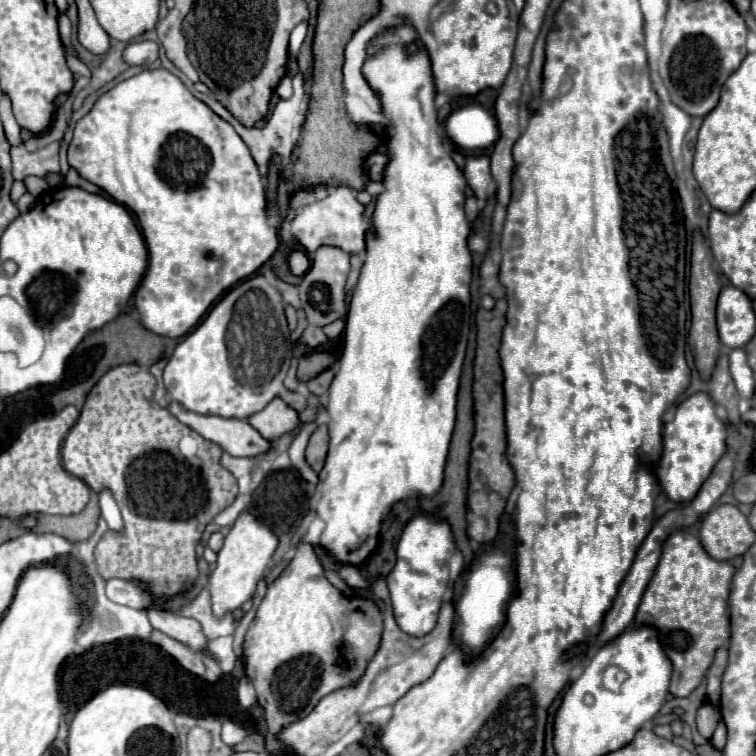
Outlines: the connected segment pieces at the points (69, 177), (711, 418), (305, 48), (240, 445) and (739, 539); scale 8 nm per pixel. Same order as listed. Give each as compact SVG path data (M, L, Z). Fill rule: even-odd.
M73 168L65 174L65 186L69 186L69 188L77 186L77 188L81 188L81 190L85 190L85 192L91 192L91 194L103 194L101 188L97 188L97 186L93 186L91 182L83 180L83 178L73 170Z
M697 392L677 406L675 418L663 428L663 456L657 466L663 492L673 502L689 502L727 450L727 424L715 414L715 402L707 392Z
M309 32L309 36L303 40L303 46L301 46L299 56L297 56L299 70L307 74L307 84L311 84L311 72L313 72L313 52L311 52L311 44L313 44L313 34Z
M171 400L167 410L185 426L201 434L203 438L221 446L223 452L231 456L259 456L267 452L271 446L261 434L245 420L237 418L221 418L221 416L203 416L189 412L179 402Z
M719 504L705 514L699 528L699 540L715 560L731 560L749 550L755 542L755 532L737 506Z

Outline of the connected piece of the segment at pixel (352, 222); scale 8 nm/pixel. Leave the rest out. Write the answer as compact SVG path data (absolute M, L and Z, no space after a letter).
M341 186L341 196L327 196L315 204L303 206L291 222L291 236L307 252L307 256L313 256L313 252L323 244L339 246L347 254L365 252L365 236L371 232L371 224L363 216L363 210L363 204L355 198L355 190Z

